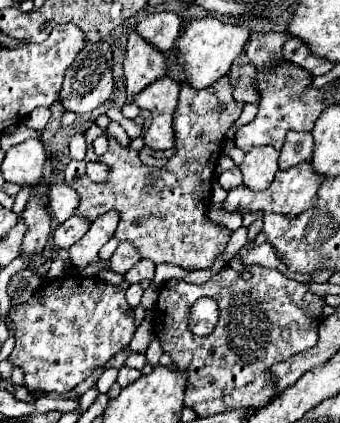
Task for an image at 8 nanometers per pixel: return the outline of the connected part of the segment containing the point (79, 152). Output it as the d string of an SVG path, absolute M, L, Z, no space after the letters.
M75 134L73 138L71 138L71 146L69 146L69 150L71 150L71 158L75 158L75 160L83 160L85 158L85 136L83 134Z

